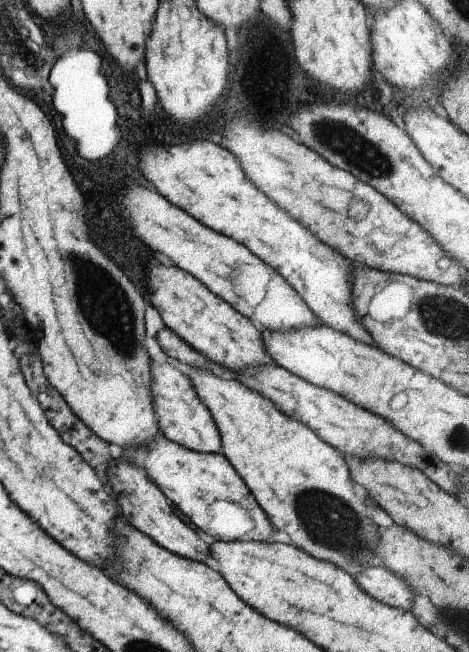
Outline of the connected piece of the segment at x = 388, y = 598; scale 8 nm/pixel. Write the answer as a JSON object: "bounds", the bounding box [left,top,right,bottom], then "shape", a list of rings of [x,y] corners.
{"bounds":[354,567,413,610],"shape":[[[368,567],[354,576],[356,584],[366,591],[372,598],[381,603],[411,610],[413,605],[413,590],[408,583],[398,578],[386,567]]]}

